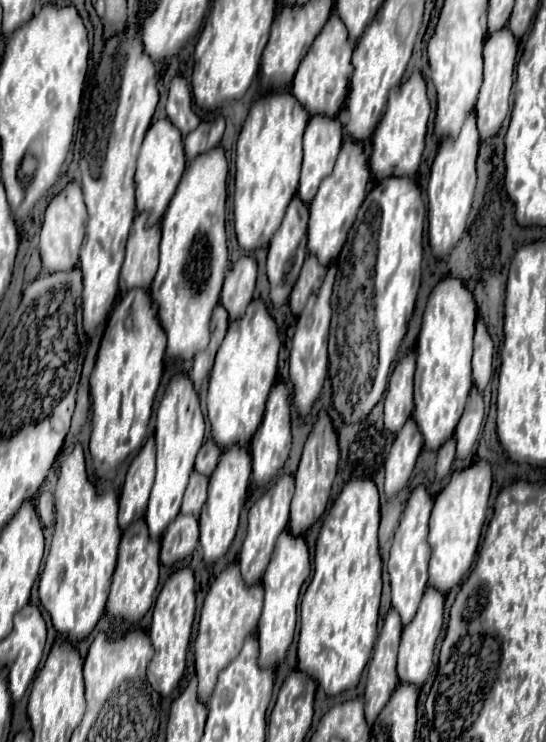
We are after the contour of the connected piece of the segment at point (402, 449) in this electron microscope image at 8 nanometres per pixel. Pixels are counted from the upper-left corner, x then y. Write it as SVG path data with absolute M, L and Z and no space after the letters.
M410 418L410 422L406 422L406 426L402 426L402 430L396 434L390 454L384 462L384 470L386 470L384 492L388 498L392 498L408 484L420 448L422 448L422 434L416 422Z

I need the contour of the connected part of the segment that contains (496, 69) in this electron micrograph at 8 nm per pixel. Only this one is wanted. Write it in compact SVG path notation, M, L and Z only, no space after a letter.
M506 26L498 30L498 34L490 34L484 42L484 82L476 102L476 120L478 120L478 132L482 140L490 140L498 132L498 128L502 126L508 114L508 98L512 88L512 70L514 70L516 50L518 50L516 38L514 34L510 34Z

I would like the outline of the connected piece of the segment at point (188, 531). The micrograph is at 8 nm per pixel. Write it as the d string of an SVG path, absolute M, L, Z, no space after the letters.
M178 514L162 536L162 564L174 564L186 558L198 544L198 518L194 514Z

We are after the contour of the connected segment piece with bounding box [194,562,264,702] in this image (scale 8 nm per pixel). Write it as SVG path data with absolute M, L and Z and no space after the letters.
M228 564L212 582L200 610L200 624L198 624L198 636L194 642L194 656L196 656L196 676L198 676L198 698L200 702L206 702L214 690L216 676L222 668L226 668L242 648L242 642L246 636L256 634L258 618L262 612L262 598L264 590L262 584L246 586L246 582L240 576L238 564Z

